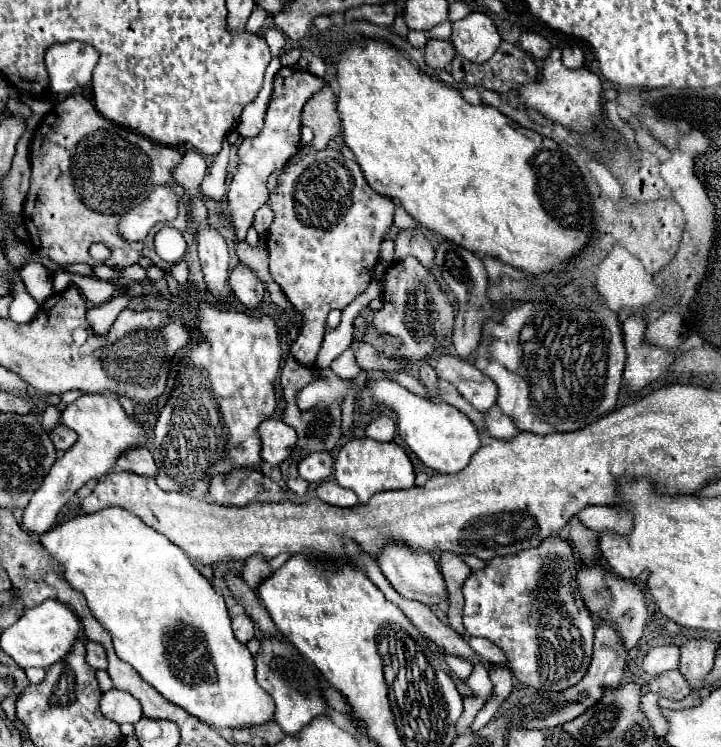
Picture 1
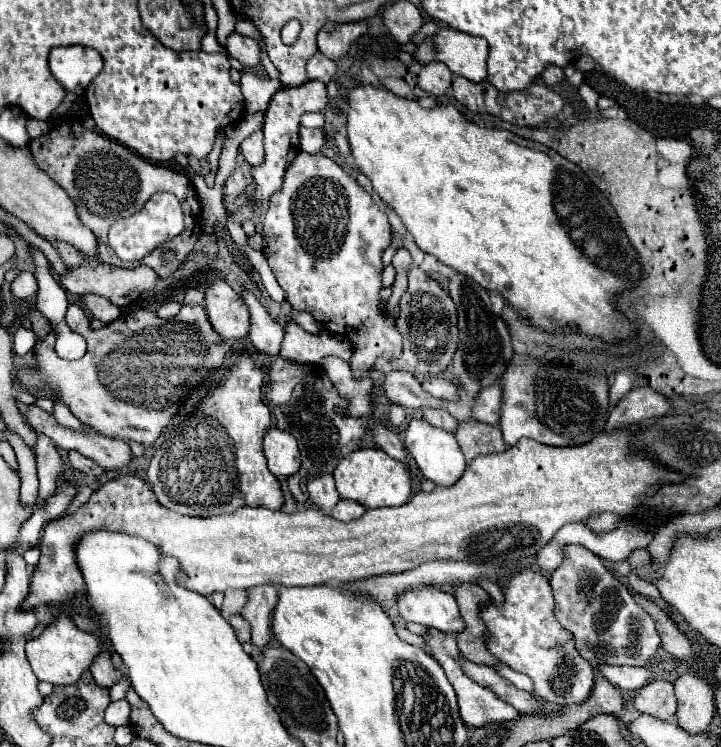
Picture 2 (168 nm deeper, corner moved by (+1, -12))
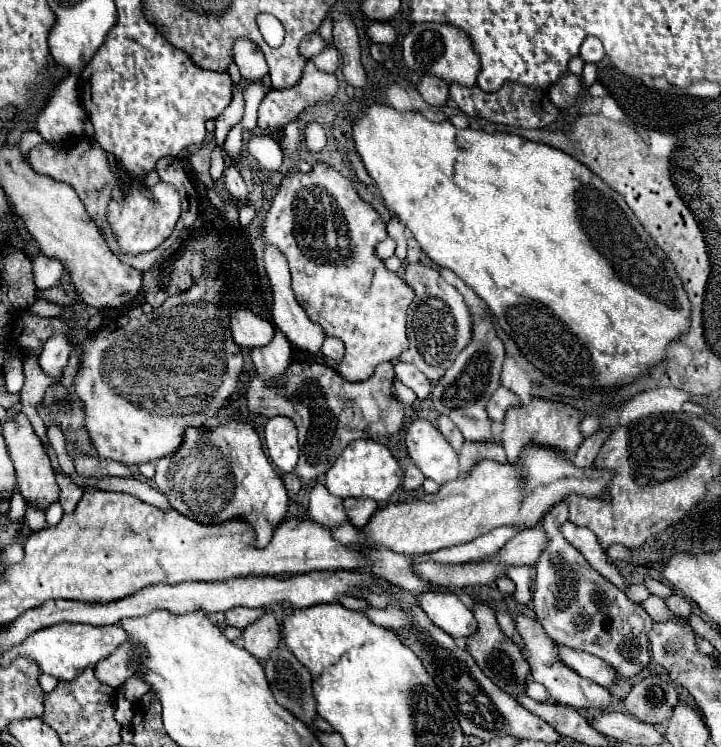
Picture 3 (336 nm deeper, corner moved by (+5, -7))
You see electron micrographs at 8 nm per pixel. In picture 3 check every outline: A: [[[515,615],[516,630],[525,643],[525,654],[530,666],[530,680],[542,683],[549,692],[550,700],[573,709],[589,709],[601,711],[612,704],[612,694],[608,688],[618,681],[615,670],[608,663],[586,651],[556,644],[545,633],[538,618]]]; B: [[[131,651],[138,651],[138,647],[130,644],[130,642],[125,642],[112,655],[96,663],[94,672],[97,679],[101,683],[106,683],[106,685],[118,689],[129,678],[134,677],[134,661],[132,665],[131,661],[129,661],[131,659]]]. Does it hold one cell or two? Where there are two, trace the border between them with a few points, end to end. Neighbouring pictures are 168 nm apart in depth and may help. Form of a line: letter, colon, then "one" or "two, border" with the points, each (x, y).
A: two, border (556, 644), (555, 648), (558, 657), (563, 662), (584, 678), (607, 688)
B: one

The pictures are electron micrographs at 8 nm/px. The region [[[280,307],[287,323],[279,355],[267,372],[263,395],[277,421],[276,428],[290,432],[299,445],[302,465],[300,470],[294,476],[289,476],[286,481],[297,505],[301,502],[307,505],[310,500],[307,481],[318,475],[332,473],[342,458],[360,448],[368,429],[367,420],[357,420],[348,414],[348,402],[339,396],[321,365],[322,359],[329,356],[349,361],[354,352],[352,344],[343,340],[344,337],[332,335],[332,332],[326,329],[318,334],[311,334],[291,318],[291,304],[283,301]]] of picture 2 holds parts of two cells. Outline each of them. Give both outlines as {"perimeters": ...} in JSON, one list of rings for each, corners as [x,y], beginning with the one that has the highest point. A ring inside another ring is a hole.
{"perimeters":[[[[283,301],[280,304],[281,312],[285,314],[287,323],[284,327],[284,338],[278,357],[299,363],[320,365],[322,359],[336,356],[342,360],[349,361],[353,355],[352,344],[344,337],[332,335],[323,329],[318,334],[311,334],[304,330],[291,318],[291,304]]],[[[277,356],[270,367],[265,379],[265,388],[263,388],[265,401],[277,421],[276,428],[290,432],[297,440],[302,459],[300,470],[294,476],[286,479],[287,486],[297,505],[300,505],[301,502],[303,505],[307,505],[310,500],[306,487],[307,481],[318,475],[332,473],[342,458],[360,448],[360,443],[368,429],[367,420],[357,420],[348,414],[348,402],[339,396],[321,364],[299,363]]]]}

